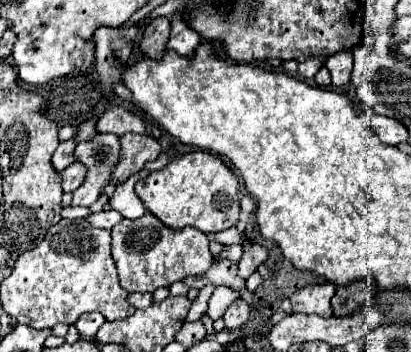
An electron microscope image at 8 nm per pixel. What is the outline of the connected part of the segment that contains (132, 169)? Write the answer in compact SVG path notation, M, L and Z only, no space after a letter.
M124 134L120 138L120 158L110 174L112 184L126 182L132 174L140 172L146 162L156 160L160 154L160 144L148 134Z

